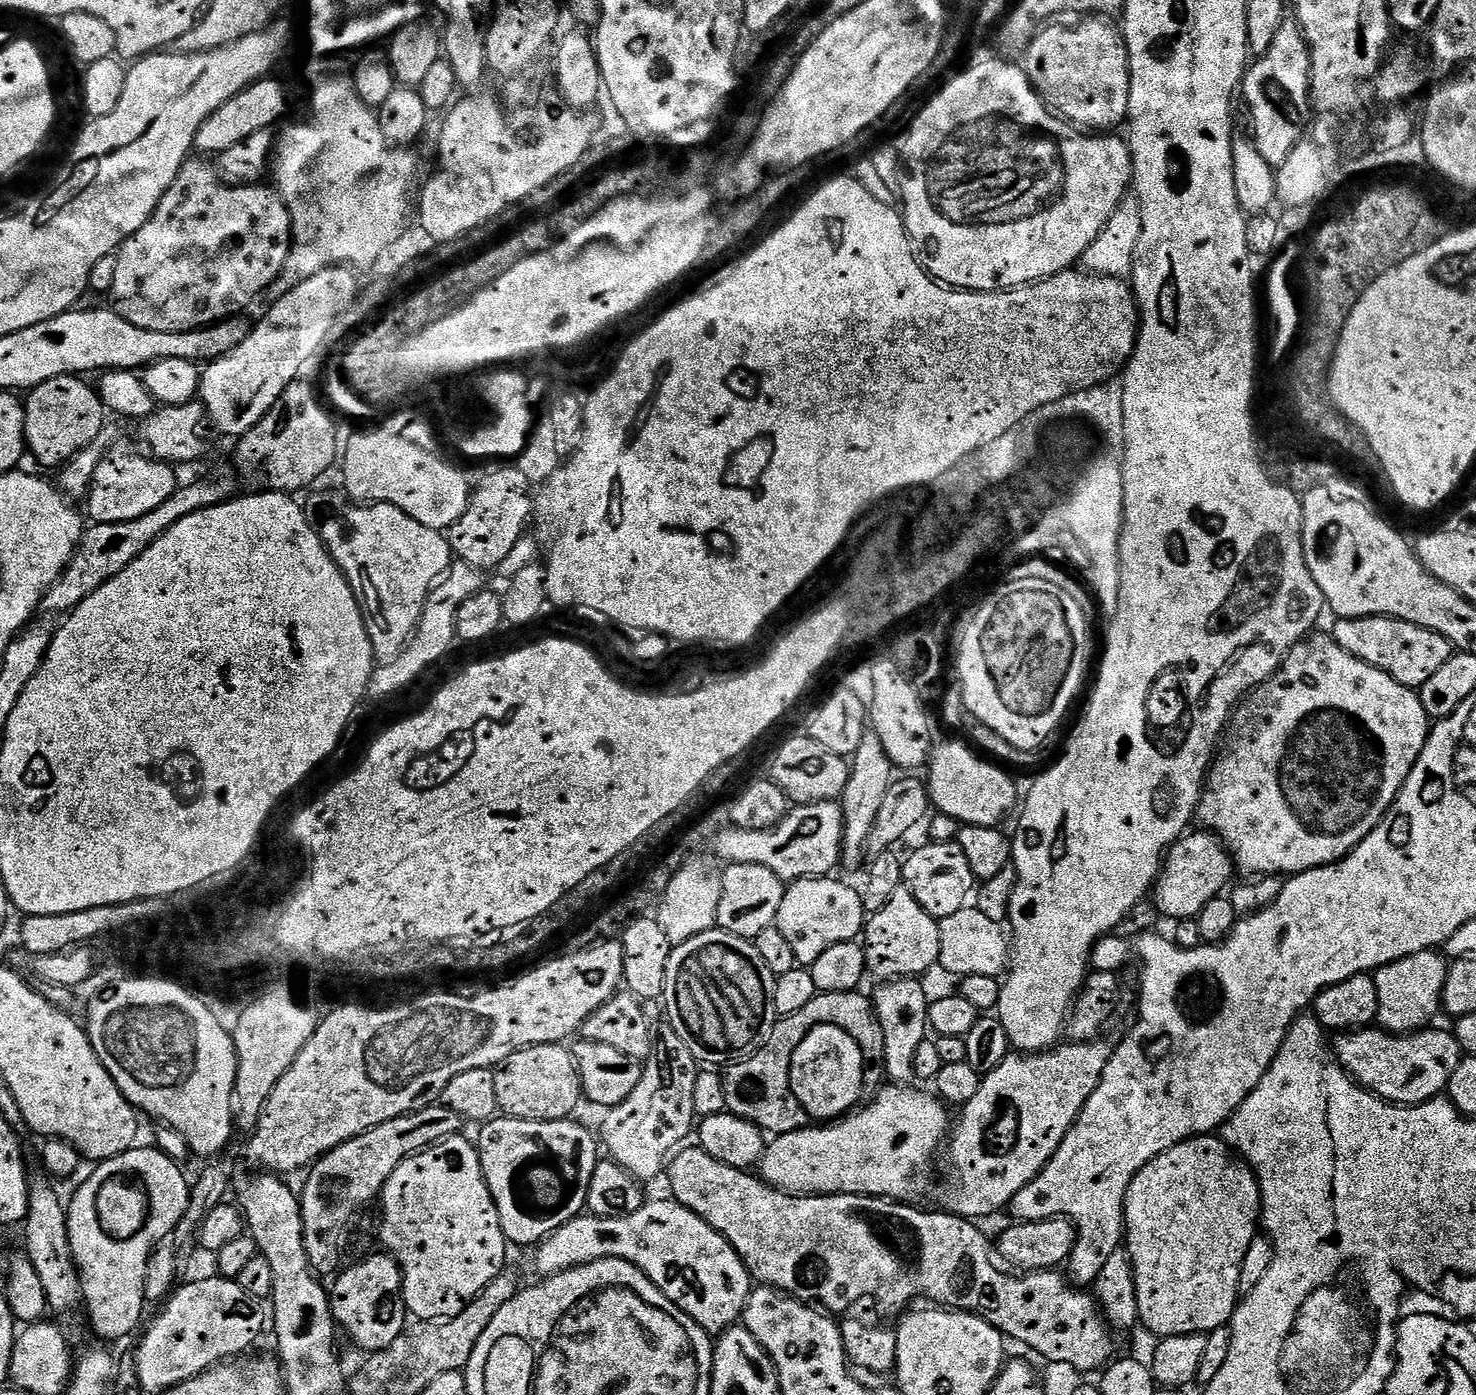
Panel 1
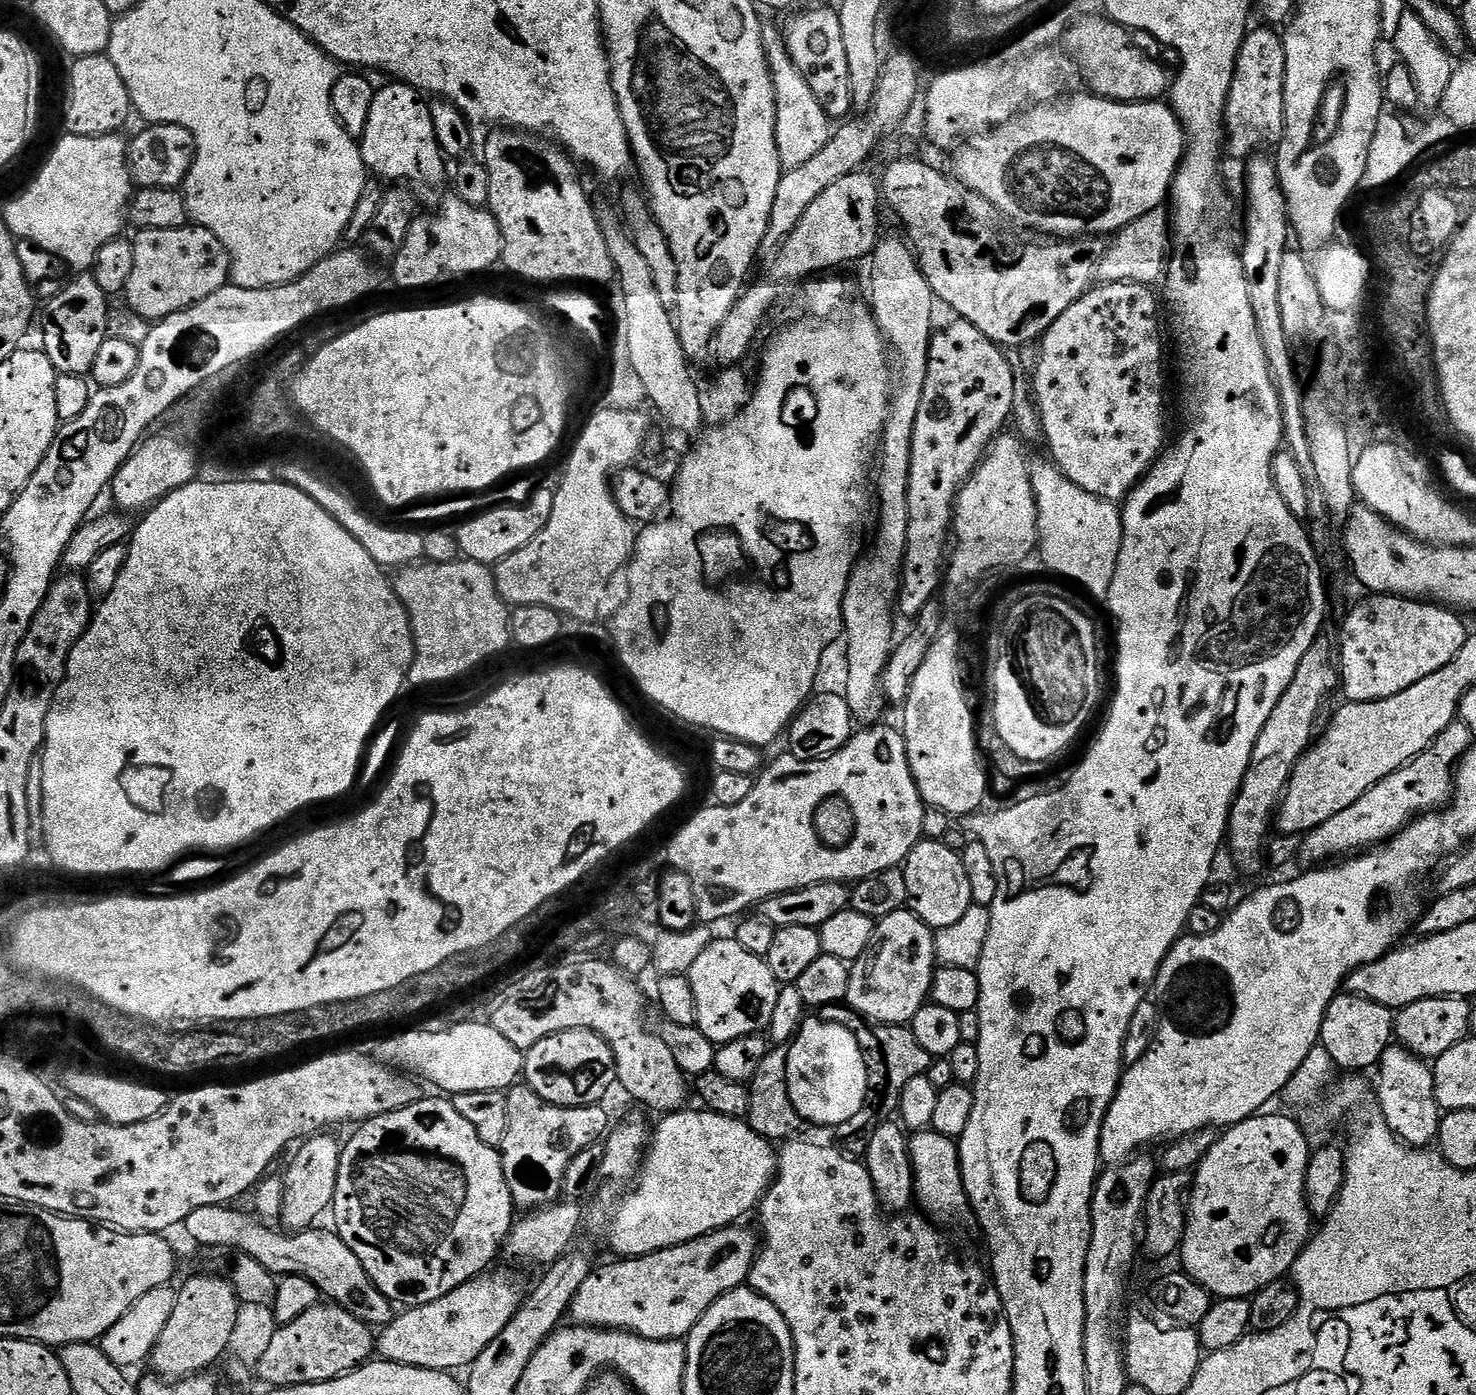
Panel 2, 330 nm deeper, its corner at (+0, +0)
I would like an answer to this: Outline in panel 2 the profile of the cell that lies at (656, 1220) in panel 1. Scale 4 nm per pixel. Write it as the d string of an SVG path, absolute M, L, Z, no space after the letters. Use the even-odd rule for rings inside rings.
M491 1272L481 1274L475 1280L467 1280L462 1286L450 1290L450 1294L434 1302L426 1302L426 1306L404 1308L396 1314L388 1325L379 1329L375 1337L374 1348L379 1359L446 1373L456 1370L452 1368L464 1370L471 1366L478 1358L478 1354L482 1354L482 1350L486 1350L486 1346L490 1346L490 1342L494 1342L494 1338L498 1338L498 1334L506 1330L506 1322L514 1318L526 1295L526 1288L520 1284L512 1284L510 1273Z

